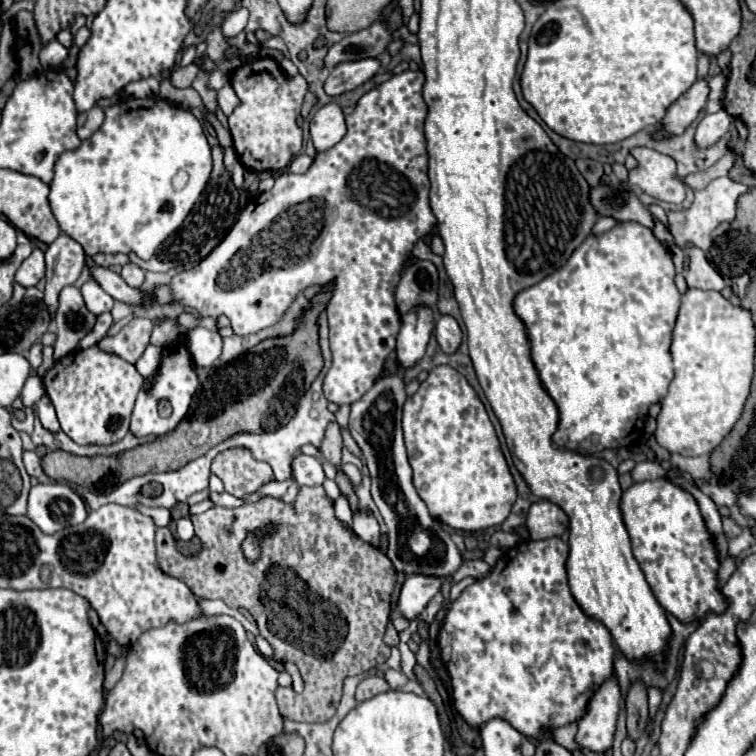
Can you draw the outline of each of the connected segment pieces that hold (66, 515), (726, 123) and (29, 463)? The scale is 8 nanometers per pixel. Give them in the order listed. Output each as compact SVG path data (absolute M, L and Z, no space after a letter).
M39 482L29 492L27 518L47 534L81 524L85 516L83 500L65 482Z
M719 110L715 114L707 114L701 118L697 132L695 132L695 146L707 148L713 146L723 138L723 134L729 132L729 126L733 124L733 116L727 110Z
M23 452L23 464L25 464L25 470L29 476L35 476L35 478L43 478L43 472L41 472L41 460L35 452Z

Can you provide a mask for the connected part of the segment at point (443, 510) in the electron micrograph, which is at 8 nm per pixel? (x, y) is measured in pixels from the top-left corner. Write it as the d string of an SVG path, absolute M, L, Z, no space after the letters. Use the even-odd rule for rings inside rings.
M451 366L433 368L427 380L421 382L417 394L413 398L407 398L403 406L403 434L409 464L413 468L413 484L433 518L455 530L477 532L489 526L497 526L509 516L515 502L515 480L509 472L501 444L483 402L457 370L453 370Z

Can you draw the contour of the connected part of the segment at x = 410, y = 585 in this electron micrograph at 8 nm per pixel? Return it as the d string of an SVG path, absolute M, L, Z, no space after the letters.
M413 574L403 582L397 608L405 620L417 620L423 610L427 608L429 600L439 592L441 588L441 578L431 578L431 576L421 576Z

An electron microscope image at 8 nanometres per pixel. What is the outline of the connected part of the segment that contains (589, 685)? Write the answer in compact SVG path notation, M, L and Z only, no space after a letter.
M561 538L521 542L497 560L489 576L467 586L447 612L439 636L441 658L451 676L455 706L471 726L479 728L499 716L523 736L537 738L543 726L555 730L579 720L593 690L613 674L611 634L577 606L567 582L567 556L569 546Z

